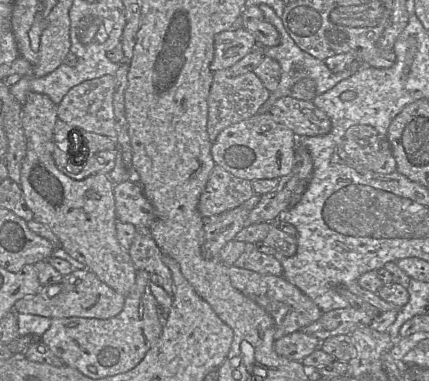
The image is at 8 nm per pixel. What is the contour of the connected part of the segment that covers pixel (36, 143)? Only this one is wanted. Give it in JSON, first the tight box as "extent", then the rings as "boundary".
{"extent":[20,93,137,296],"boundary":[[[30,93],[22,106],[21,118],[26,138],[26,155],[21,166],[20,187],[25,202],[36,221],[46,225],[58,238],[61,247],[73,258],[85,265],[102,282],[116,292],[127,296],[135,284],[137,269],[128,250],[124,249],[116,234],[116,209],[114,184],[106,174],[95,174],[83,180],[74,180],[62,173],[53,159],[53,130],[58,120],[56,105],[47,95]]]}

